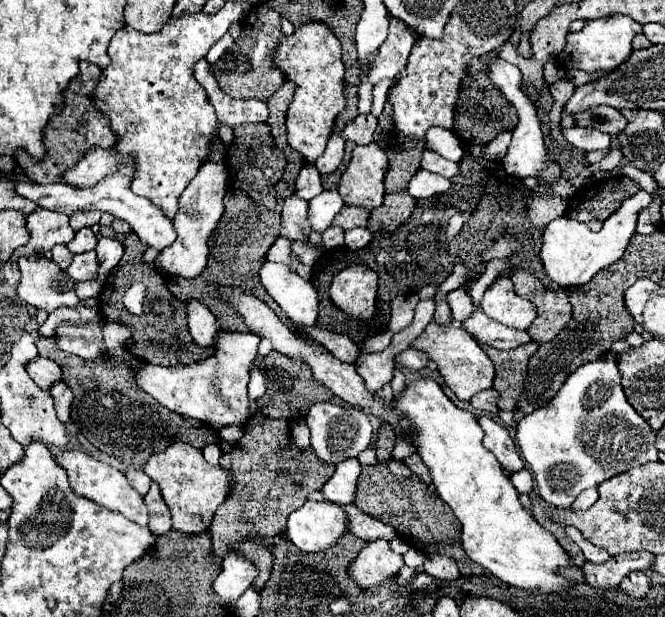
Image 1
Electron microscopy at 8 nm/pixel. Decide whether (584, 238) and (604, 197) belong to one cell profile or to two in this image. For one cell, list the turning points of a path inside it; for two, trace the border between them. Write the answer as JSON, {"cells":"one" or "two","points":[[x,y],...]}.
{"cells":"two","points":[[566,216],[569,219],[583,222],[591,231],[597,232],[603,228],[605,219],[611,213],[614,213],[615,209],[625,199],[632,196]]}

